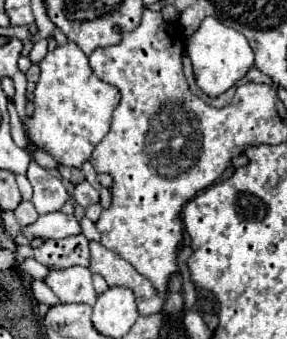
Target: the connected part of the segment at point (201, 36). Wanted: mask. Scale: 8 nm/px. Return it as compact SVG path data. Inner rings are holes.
M215 17L203 19L201 27L187 39L187 55L193 61L197 85L209 97L217 97L223 91L227 91L253 65L253 51L251 51L247 39L245 39L245 35L227 27L227 25L223 25L223 23L219 23L219 19L215 19Z

